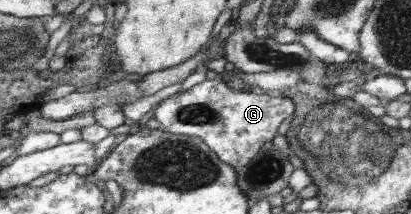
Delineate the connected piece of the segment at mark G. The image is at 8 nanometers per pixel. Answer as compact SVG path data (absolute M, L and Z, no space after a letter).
M210 75L205 81L161 101L152 116L163 131L199 137L221 161L239 168L251 162L266 141L277 134L281 122L295 110L296 103L289 97L233 90L225 80Z

